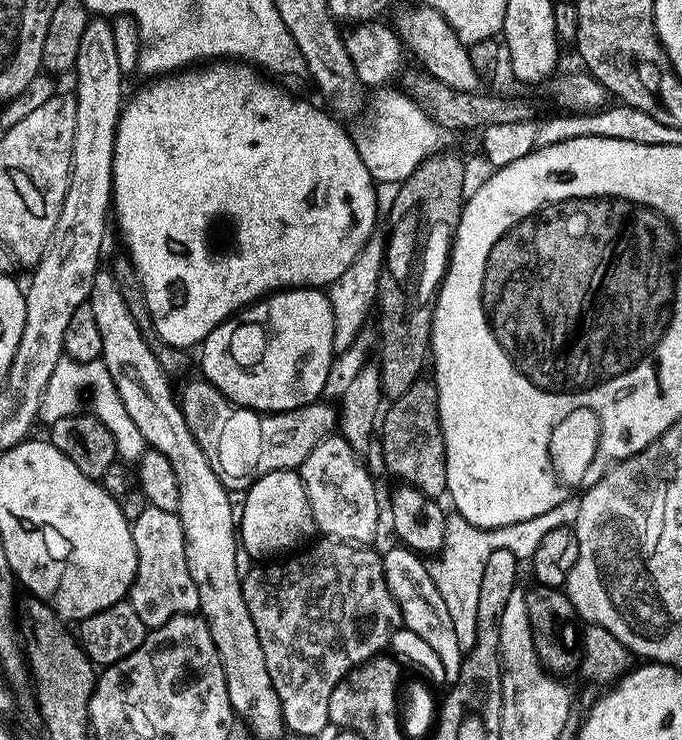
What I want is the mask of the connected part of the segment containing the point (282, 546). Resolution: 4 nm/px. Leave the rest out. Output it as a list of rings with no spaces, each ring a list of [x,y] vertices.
[[[272,471],[262,475],[247,490],[246,506],[243,507],[242,522],[238,526],[238,540],[249,559],[275,557],[272,555],[300,545],[313,533],[315,535],[317,530],[299,471]]]

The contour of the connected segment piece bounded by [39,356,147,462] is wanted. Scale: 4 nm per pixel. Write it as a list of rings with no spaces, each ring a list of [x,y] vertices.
[[[67,356],[61,357],[58,365],[54,368],[54,373],[50,374],[46,390],[43,391],[42,400],[39,402],[39,419],[42,422],[44,420],[46,424],[51,424],[58,421],[59,418],[72,416],[73,413],[83,407],[82,400],[86,394],[92,402],[92,405],[90,405],[92,414],[98,417],[107,426],[107,429],[114,434],[119,459],[124,462],[139,460],[140,455],[146,451],[147,444],[135,422],[126,412],[110,372],[108,372],[101,359],[80,363]]]

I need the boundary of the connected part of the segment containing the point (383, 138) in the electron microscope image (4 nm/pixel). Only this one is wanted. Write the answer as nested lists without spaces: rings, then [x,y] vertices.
[[[380,86],[373,92],[376,93],[370,96],[370,120],[360,129],[355,129],[352,141],[373,180],[384,186],[396,186],[410,178],[427,156],[434,156],[445,147],[446,132],[414,102],[407,91],[399,92],[396,86]]]

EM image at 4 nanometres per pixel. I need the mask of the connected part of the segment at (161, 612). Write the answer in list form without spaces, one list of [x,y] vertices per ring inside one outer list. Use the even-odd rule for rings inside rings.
[[[145,506],[142,514],[131,521],[131,526],[138,566],[126,600],[134,606],[146,628],[151,630],[170,622],[170,618],[175,616],[195,613],[200,606],[198,586],[194,586],[190,566],[186,566],[186,538],[182,534],[179,515]]]

